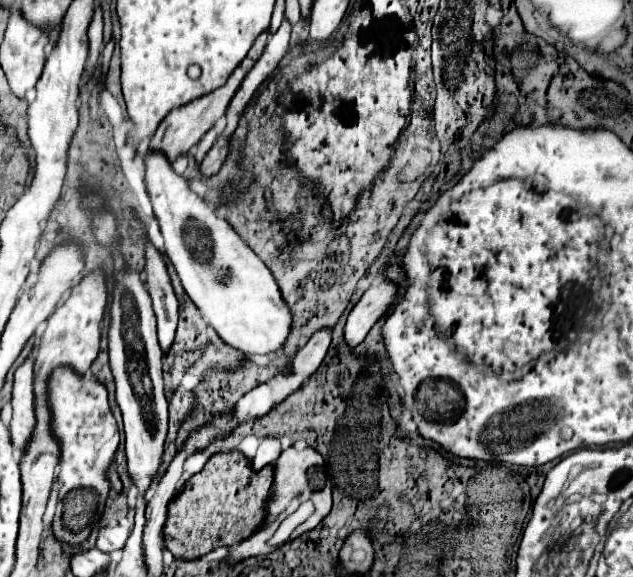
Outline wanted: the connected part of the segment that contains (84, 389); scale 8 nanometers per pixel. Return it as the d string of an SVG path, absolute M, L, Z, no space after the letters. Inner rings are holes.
M70 368L54 370L50 378L50 410L52 430L62 444L58 478L62 480L64 524L72 532L80 532L94 522L94 510L108 498L110 484L104 474L118 448L118 426L108 406L106 386L94 376L78 376Z

